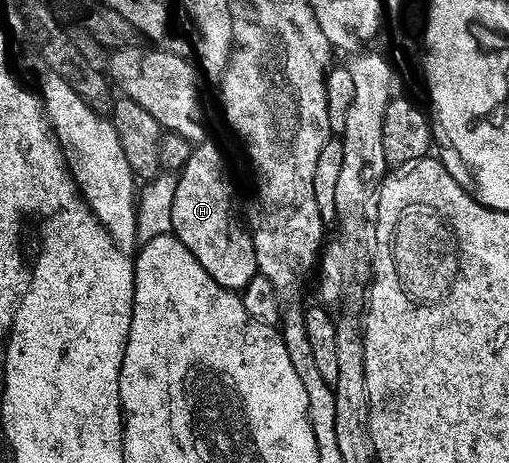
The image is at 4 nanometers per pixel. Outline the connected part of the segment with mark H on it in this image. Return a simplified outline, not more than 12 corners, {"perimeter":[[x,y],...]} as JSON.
{"perimeter":[[223,153],[177,173],[172,230],[225,289],[259,273]]}

